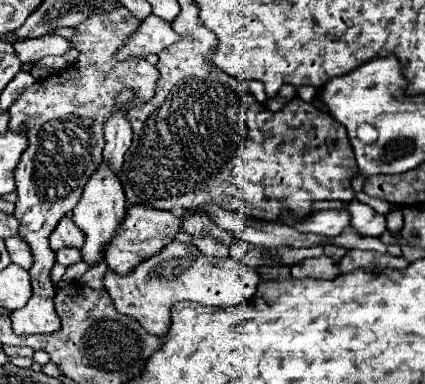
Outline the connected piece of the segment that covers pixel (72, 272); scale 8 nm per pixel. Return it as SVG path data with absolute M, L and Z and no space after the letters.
M77 262L77 264L67 266L67 268L65 268L65 274L63 274L63 278L61 278L61 282L67 282L67 284L69 284L69 282L73 282L73 280L79 280L87 268L89 268L89 266L83 264L83 262Z

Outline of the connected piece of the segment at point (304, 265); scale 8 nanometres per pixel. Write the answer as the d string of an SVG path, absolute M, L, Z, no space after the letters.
M329 256L319 258L307 258L299 264L291 266L293 278L335 278L339 276L339 270L335 270L335 260Z

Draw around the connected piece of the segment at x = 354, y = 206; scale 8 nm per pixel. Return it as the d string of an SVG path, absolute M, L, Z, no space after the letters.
M359 200L345 202L343 206L351 214L351 228L361 236L381 236L385 232L385 216Z

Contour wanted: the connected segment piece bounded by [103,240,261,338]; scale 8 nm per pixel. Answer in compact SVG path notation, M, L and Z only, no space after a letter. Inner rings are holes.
M179 240L171 242L167 250L155 254L147 262L141 262L131 274L119 276L107 270L103 286L109 292L115 308L135 318L147 332L165 338L171 326L171 306L181 300L191 300L205 306L229 308L249 300L255 294L257 284L261 282L259 274L253 268L247 268L233 258L207 258L195 246L185 246ZM243 272L243 278L241 278Z

